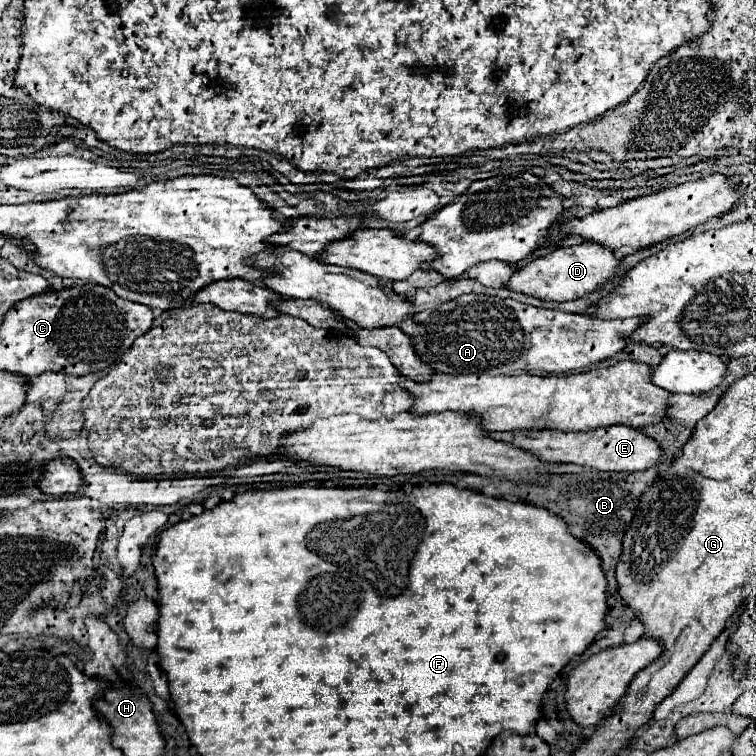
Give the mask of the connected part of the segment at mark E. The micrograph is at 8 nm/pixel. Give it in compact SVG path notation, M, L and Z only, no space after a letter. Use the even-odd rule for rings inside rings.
M614 424L606 428L596 428L588 432L554 432L554 430L512 430L512 432L494 432L496 440L510 442L518 448L530 450L540 460L546 462L572 462L580 466L592 466L610 472L634 472L634 470L648 470L652 468L664 448L658 440L646 436L638 428L628 428L624 424Z

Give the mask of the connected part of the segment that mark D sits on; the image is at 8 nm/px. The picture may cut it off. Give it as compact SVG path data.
M582 242L578 246L558 248L546 256L532 260L528 266L514 272L506 288L532 294L536 298L546 298L546 300L560 300L560 302L574 300L574 298L590 294L592 290L602 288L608 280L612 280L618 274L620 264L622 260L616 258L614 250L596 242Z

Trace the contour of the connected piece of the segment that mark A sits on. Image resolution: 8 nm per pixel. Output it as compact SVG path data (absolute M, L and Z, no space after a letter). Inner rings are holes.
M464 294L438 306L432 314L418 316L418 334L412 340L416 354L444 374L522 374L530 370L558 374L596 366L616 356L644 320L642 316L602 320L588 314L536 308L512 298Z

